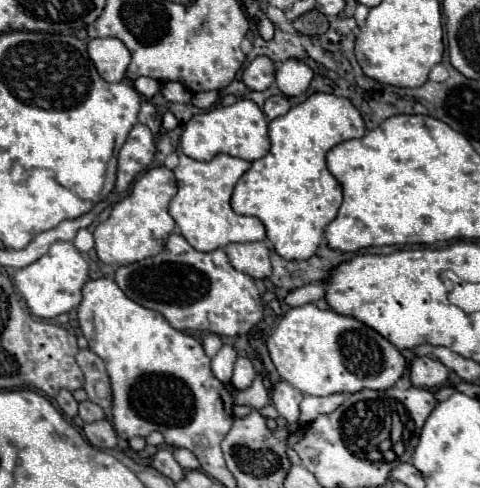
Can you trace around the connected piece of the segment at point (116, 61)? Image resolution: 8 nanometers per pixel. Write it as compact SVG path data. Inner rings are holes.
M94 38L88 42L88 54L106 82L122 82L130 64L130 52L118 38Z

